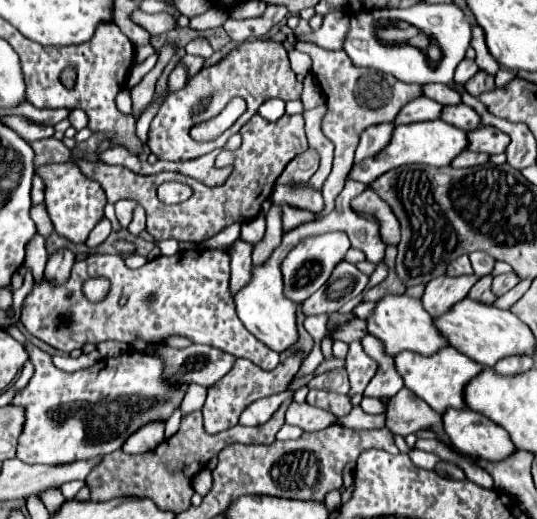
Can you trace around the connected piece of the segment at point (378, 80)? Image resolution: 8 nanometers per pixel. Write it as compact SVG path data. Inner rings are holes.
M299 41L295 47L313 59L315 79L319 81L323 93L327 95L325 97L327 99L327 103L325 103L327 113L323 117L321 131L335 145L335 161L333 161L333 171L323 185L325 209L319 213L323 217L323 215L333 211L335 197L341 193L341 189L345 185L345 177L353 167L353 157L355 157L355 149L357 149L361 131L371 127L371 125L377 125L377 123L395 121L397 111L421 95L421 85L401 83L401 81L397 81L389 75L381 75L373 69L355 67L349 61L349 57L345 55L345 51L329 51L329 49L315 45L315 43L303 43L303 41Z

